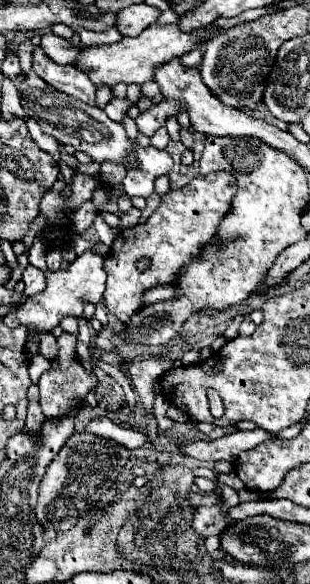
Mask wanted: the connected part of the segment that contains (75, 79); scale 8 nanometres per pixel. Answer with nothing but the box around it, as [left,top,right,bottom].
[34,47,96,105]

